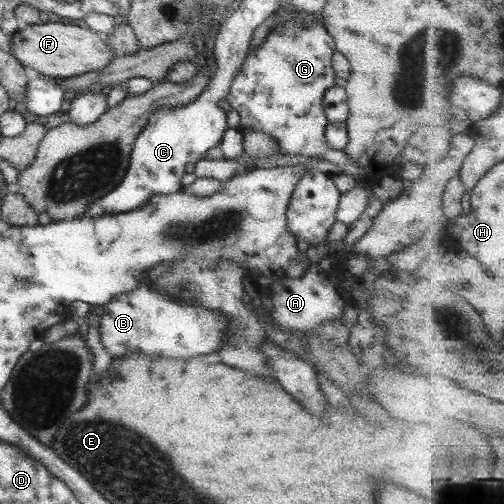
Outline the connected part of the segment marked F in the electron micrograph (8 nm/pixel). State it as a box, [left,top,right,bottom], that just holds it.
[11,22,113,80]

